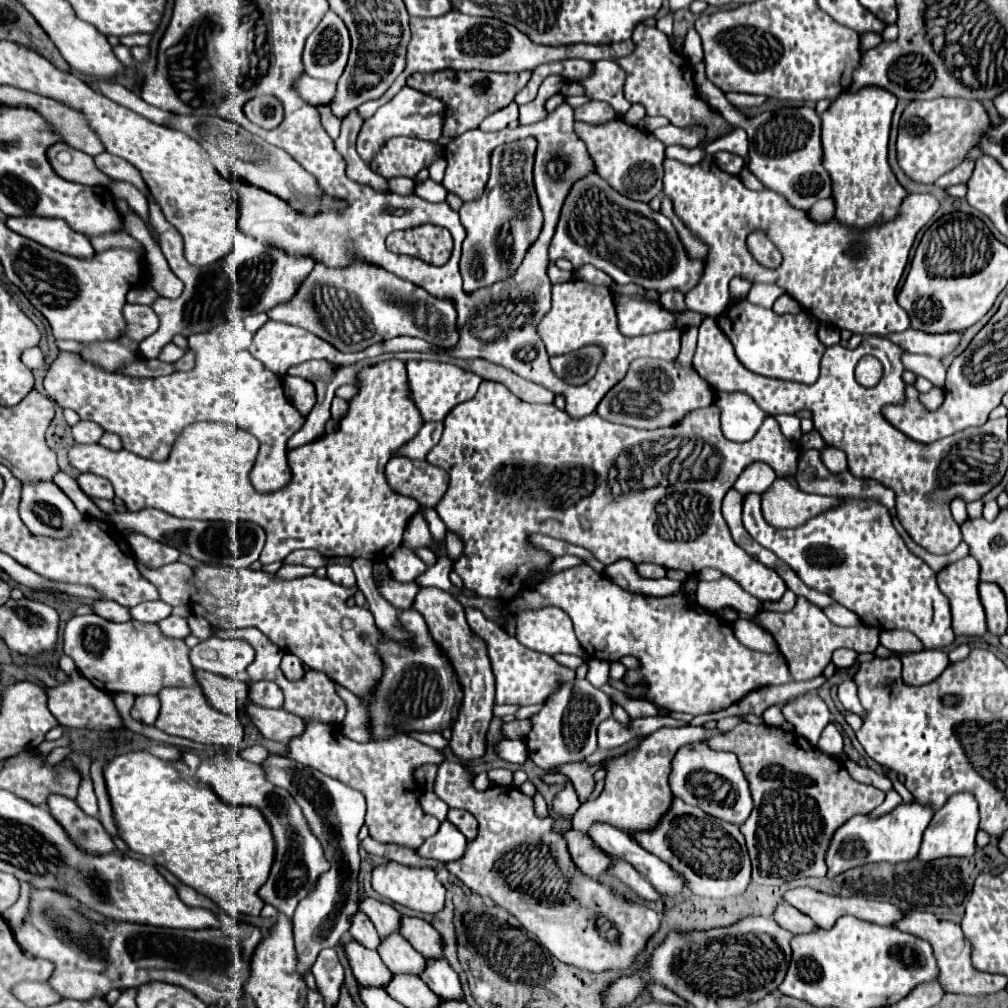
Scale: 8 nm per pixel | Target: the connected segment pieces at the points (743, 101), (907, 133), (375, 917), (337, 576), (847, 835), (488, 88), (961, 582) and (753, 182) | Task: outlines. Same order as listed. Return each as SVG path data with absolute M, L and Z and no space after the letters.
M727 93L727 99L737 109L749 109L749 107L759 107L767 97L765 95L749 95L749 93Z
M939 97L931 101L911 101L901 115L897 137L897 159L901 169L917 183L935 183L941 175L957 167L971 149L975 129L987 129L989 115L975 99Z
M359 897L359 911L363 911L371 919L379 937L387 937L387 933L397 933L401 915L389 903L373 897Z
M329 565L327 567L327 577L334 583L341 584L345 587L356 586L356 577L353 569L349 565Z
M901 803L895 811L883 815L883 817L869 817L869 815L855 815L849 821L845 821L831 837L831 843L825 853L827 863L827 877L835 877L847 869L867 865L867 863L879 863L879 861L909 861L909 857L917 857L923 831L927 829L931 817L933 817L931 805L919 805L913 803Z
M443 71L443 73L425 73L425 75L413 73L407 79L407 85L447 103L447 119L445 119L443 135L455 137L469 129L477 129L487 115L509 105L515 99L517 91L521 91L527 85L529 77L531 77L531 71L523 71L521 75L519 73L485 73L485 71L463 71L463 73Z
M967 555L937 573L939 589L951 603L953 613L953 631L955 635L983 635L985 613L979 601L978 585L980 567L977 561Z
M747 159L745 161L745 165L739 175L741 177L741 181L743 181L743 185L747 187L747 189L753 189L753 191L759 191L759 189L763 189L763 185L755 179L755 175L753 173L749 173L747 167Z

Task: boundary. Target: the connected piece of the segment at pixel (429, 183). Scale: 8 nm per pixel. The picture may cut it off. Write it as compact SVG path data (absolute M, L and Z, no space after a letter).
M433 179L417 181L415 183L415 195L429 201L429 203L441 203L447 197L447 189L441 183L435 183Z

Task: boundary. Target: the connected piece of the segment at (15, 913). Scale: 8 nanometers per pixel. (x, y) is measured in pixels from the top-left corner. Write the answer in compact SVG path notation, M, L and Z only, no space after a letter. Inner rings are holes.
M21 895L20 900L8 908L1 916L6 920L10 927L20 925L25 919L28 905L29 895Z

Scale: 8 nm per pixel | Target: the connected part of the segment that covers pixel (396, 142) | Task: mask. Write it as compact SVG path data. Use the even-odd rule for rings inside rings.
M393 137L383 149L369 161L369 167L385 179L391 177L411 177L429 167L435 159L435 149L439 143L419 141L413 137Z

